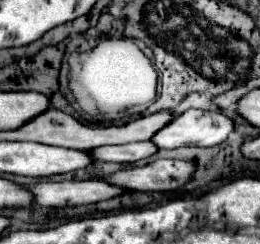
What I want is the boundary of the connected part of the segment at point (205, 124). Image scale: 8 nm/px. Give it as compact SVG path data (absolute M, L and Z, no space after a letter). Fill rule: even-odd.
M186 110L184 114L176 116L166 128L162 128L152 142L156 142L158 148L212 148L226 142L234 130L234 122L220 112Z

